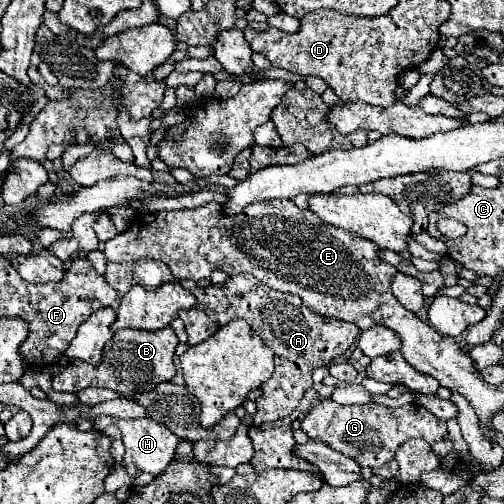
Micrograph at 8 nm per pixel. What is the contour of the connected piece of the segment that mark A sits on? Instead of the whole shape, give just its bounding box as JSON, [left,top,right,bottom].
[180,275,360,425]

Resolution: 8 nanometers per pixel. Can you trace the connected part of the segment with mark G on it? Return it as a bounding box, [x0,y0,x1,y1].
[302,399,446,468]

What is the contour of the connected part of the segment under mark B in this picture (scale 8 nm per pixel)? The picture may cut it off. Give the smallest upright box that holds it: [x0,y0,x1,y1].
[52,327,178,397]

